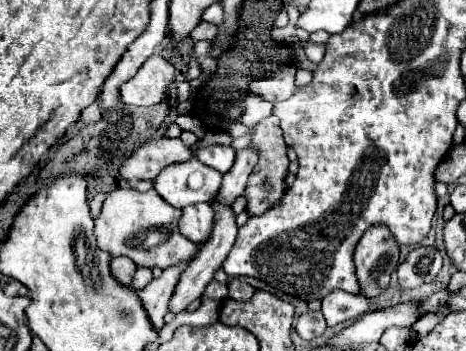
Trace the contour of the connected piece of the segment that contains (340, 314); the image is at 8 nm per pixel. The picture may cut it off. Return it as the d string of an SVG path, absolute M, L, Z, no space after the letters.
M334 289L322 299L322 313L326 317L326 323L332 327L336 323L360 317L364 311L370 309L370 303L372 301L364 295L350 295L342 289Z

